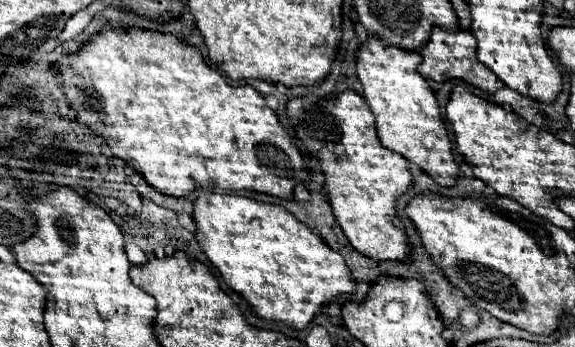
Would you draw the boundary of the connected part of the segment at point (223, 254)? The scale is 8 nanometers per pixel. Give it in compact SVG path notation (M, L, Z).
M212 194L206 200L194 202L194 222L198 228L198 244L208 260L220 270L224 282L240 294L262 320L282 322L294 330L306 330L312 318L336 296L352 294L356 290L356 278L342 256L278 204L264 204L244 196Z

